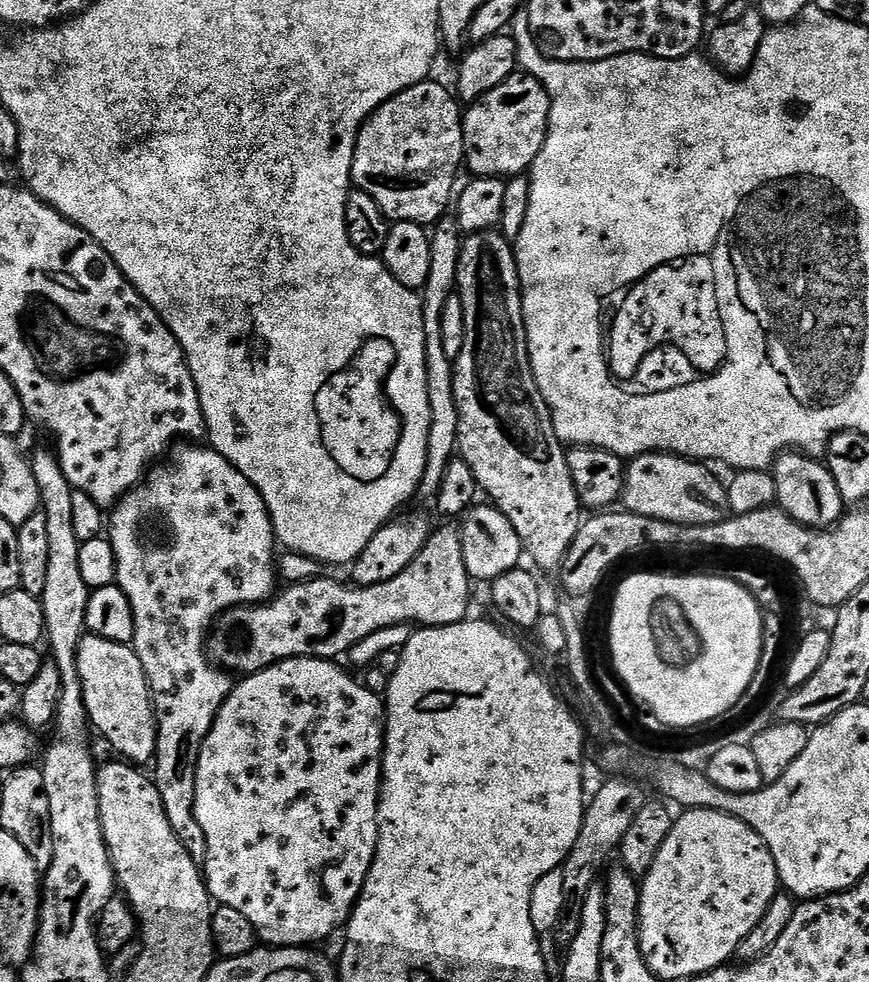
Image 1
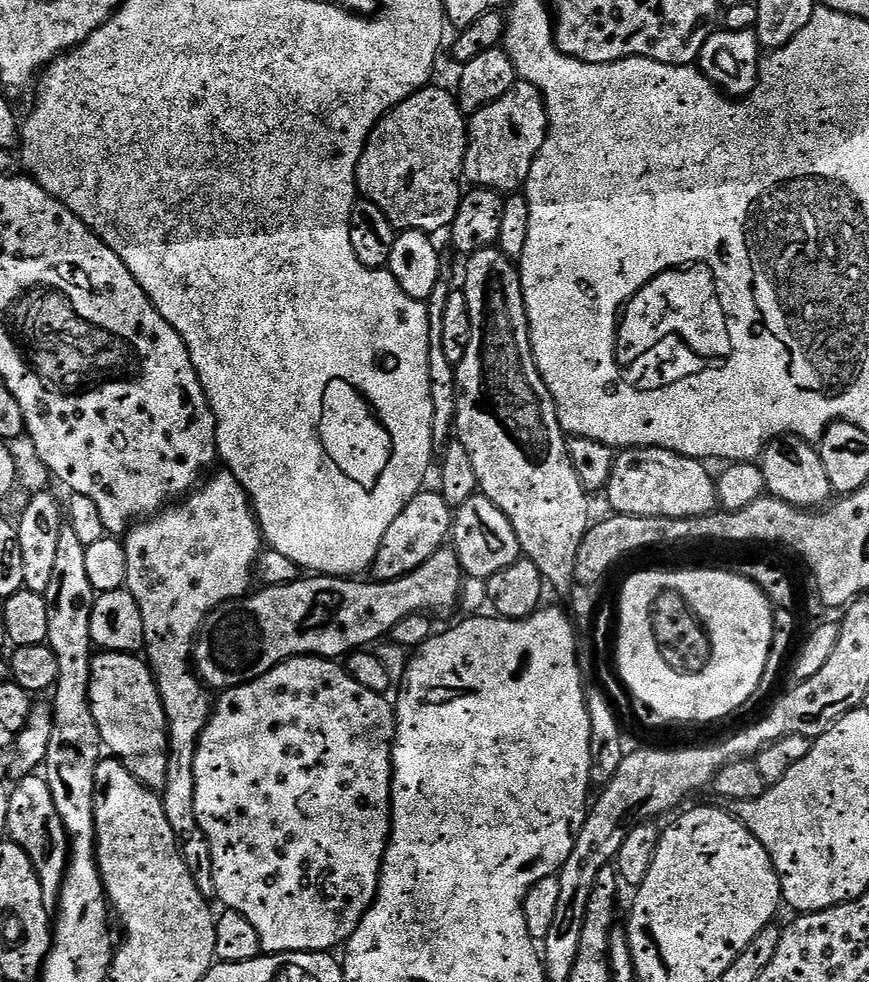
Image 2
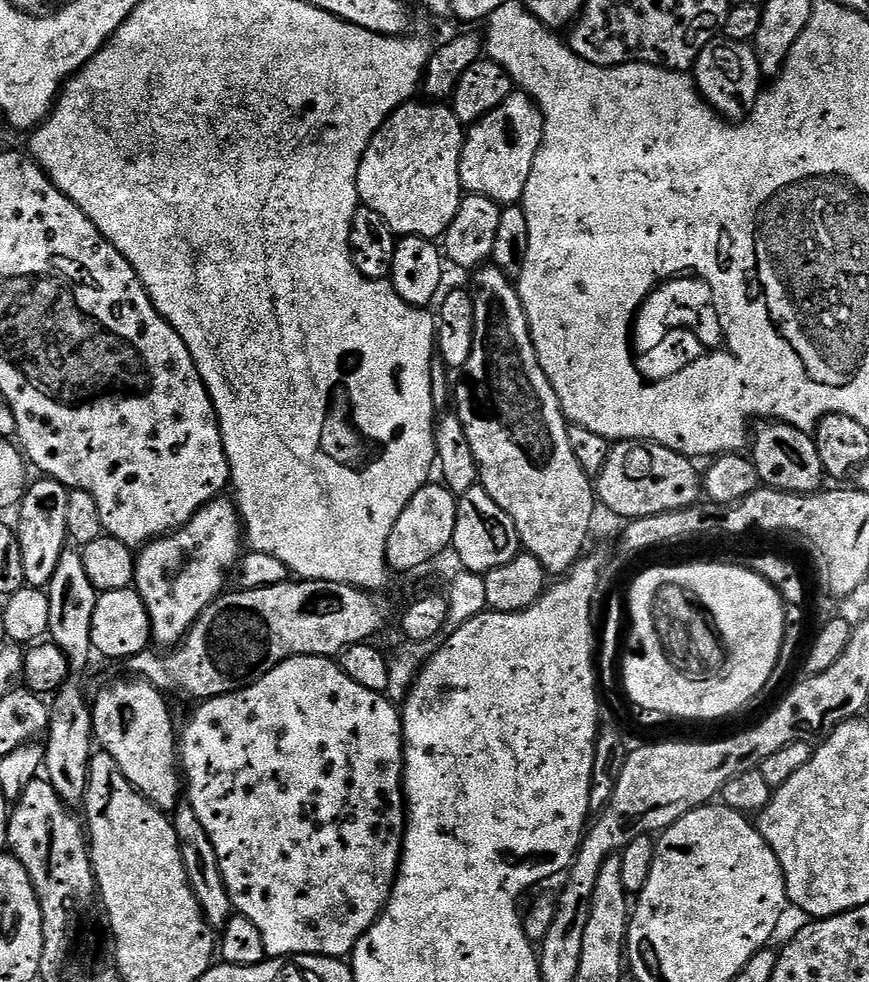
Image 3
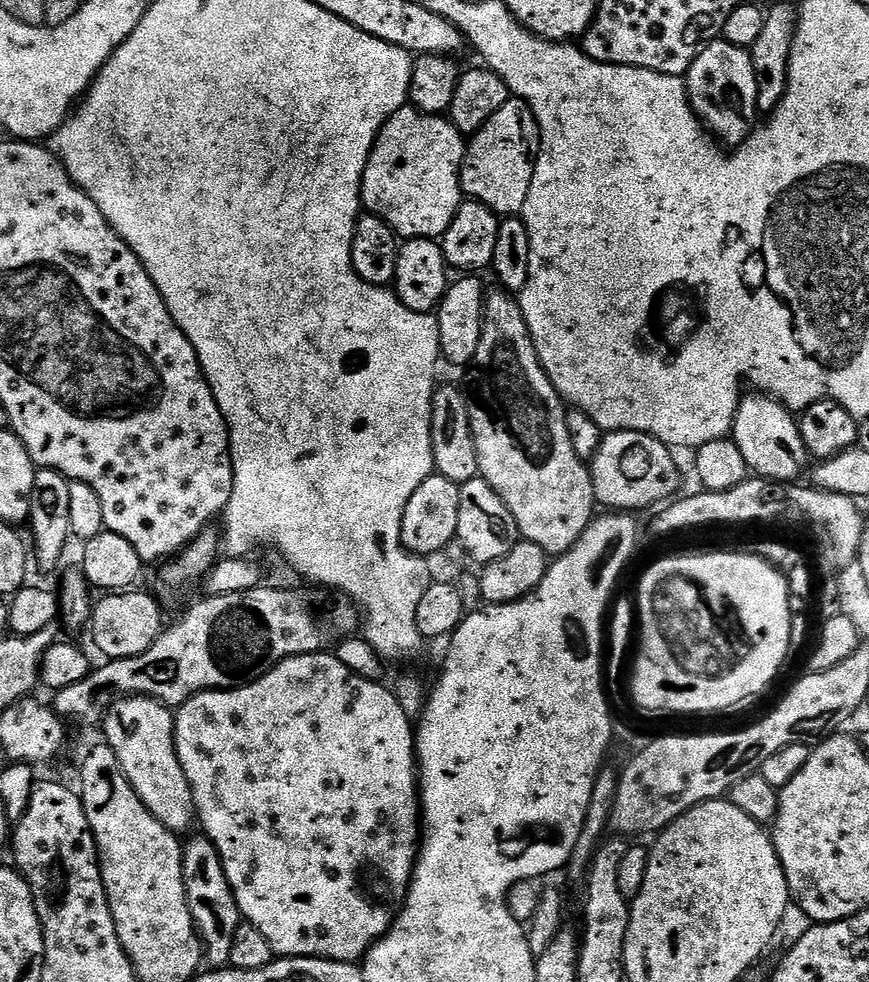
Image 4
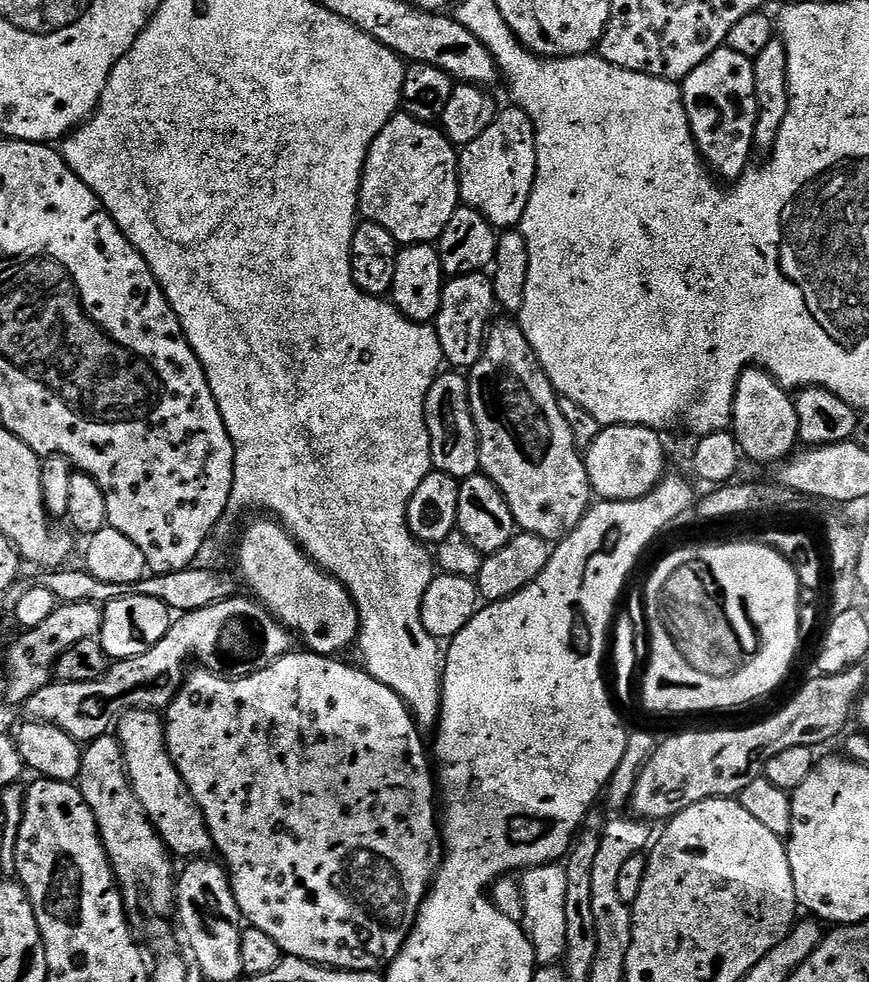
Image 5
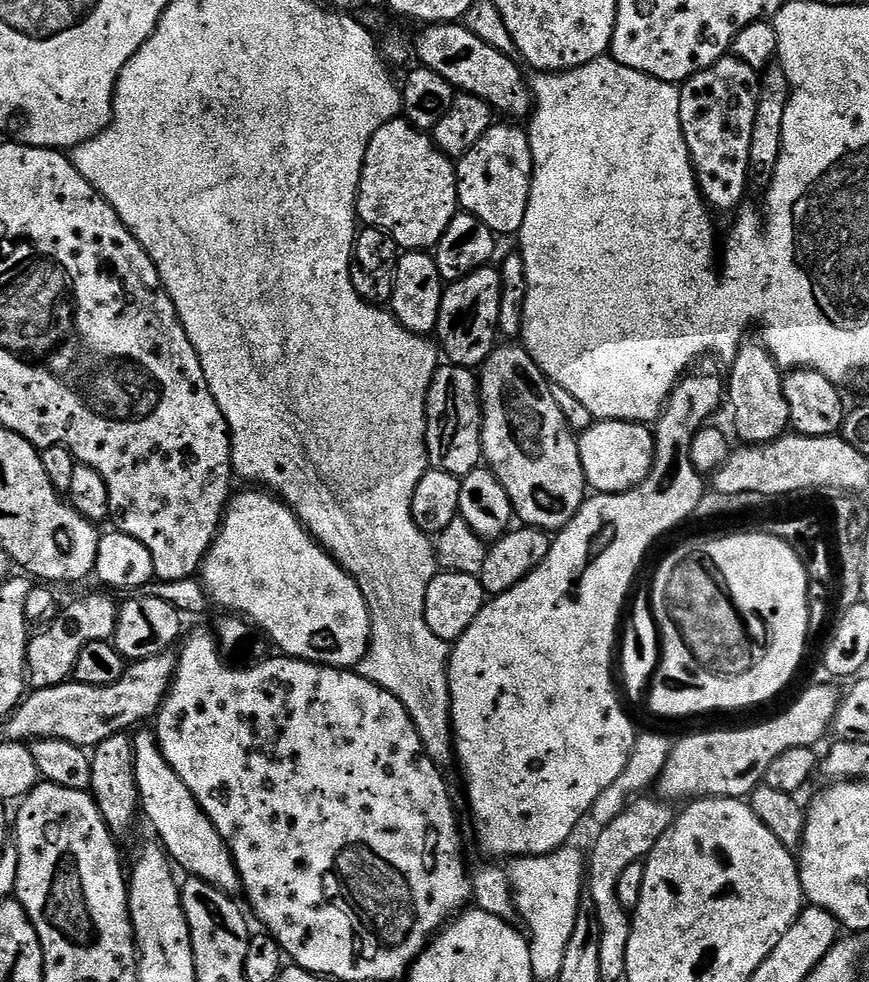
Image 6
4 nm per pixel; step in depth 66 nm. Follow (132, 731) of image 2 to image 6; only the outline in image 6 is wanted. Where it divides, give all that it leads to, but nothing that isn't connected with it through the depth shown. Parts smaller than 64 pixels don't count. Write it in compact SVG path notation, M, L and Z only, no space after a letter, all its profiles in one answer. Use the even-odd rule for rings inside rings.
M155 731L139 732L132 736L134 774L140 791L138 808L143 819L145 816L149 826L156 831L155 839L181 873L188 872L184 874L223 892L239 893L242 888L240 872L236 868L228 843L224 841L222 834L218 834L214 822L210 822L210 818L194 798L190 786L186 786L186 782L182 782L182 778L174 774L170 762L166 762Z

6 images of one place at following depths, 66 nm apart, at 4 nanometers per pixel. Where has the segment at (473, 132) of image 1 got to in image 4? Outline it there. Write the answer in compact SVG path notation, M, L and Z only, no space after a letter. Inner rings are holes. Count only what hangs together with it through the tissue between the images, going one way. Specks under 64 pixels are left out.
M509 98L474 135L467 141L464 164L460 167L460 191L469 200L484 204L501 218L520 216L526 206L526 194L530 194L530 182L534 178L536 155L540 152L540 127L525 100Z

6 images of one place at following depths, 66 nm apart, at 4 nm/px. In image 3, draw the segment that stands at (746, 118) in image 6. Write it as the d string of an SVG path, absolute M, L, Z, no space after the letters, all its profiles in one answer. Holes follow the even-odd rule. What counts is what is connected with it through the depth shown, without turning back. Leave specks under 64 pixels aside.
M717 38L709 42L696 60L694 79L705 102L729 122L743 120L751 112L752 105L762 91L762 77L755 47L743 40Z

